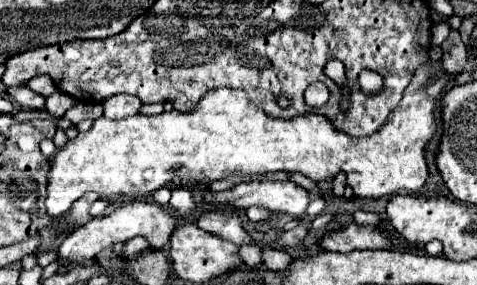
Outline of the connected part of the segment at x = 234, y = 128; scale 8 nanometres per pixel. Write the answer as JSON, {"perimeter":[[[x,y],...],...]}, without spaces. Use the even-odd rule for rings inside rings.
{"perimeter":[[[429,61],[421,65],[415,71],[409,87],[405,89],[401,103],[395,107],[395,111],[389,115],[383,127],[367,137],[351,137],[345,131],[339,131],[335,125],[331,125],[331,121],[325,115],[317,115],[317,113],[297,115],[293,119],[269,117],[253,103],[249,103],[243,91],[235,91],[229,87],[219,87],[215,91],[209,91],[187,113],[173,109],[169,113],[133,115],[125,119],[99,117],[93,121],[93,127],[87,133],[79,133],[75,139],[67,141],[67,145],[59,149],[57,155],[51,159],[51,173],[49,173],[49,187],[47,187],[47,201],[45,201],[47,213],[51,217],[63,215],[73,205],[73,201],[83,197],[87,191],[95,191],[103,199],[111,199],[119,195],[143,197],[159,187],[165,187],[177,177],[179,179],[187,177],[195,181],[213,181],[213,179],[223,179],[229,173],[299,171],[309,179],[313,179],[315,183],[321,183],[323,179],[333,179],[339,171],[345,171],[347,185],[353,187],[355,197],[379,199],[383,195],[395,195],[401,189],[419,191],[429,177],[425,147],[437,131],[435,111],[443,101],[449,81],[451,77],[443,69],[441,61]]]}

